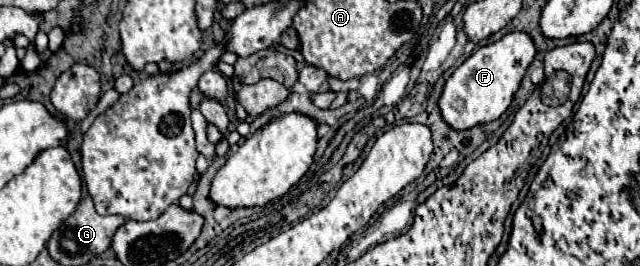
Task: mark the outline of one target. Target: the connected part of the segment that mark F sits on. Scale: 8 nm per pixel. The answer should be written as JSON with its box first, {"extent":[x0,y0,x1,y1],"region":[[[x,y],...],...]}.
{"extent":[439,32,535,130],"region":[[[509,32],[501,40],[475,50],[445,82],[439,98],[443,120],[453,130],[469,130],[497,120],[511,104],[527,66],[535,58],[533,40],[525,32]]]}

